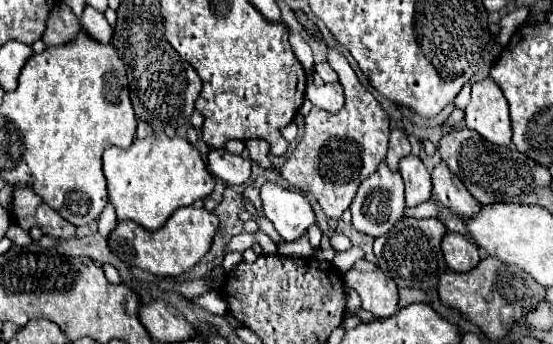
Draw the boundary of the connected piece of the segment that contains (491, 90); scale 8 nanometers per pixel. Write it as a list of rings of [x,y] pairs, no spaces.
[[[489,77],[473,85],[471,101],[465,109],[465,123],[495,145],[511,143],[509,103],[499,85]]]

